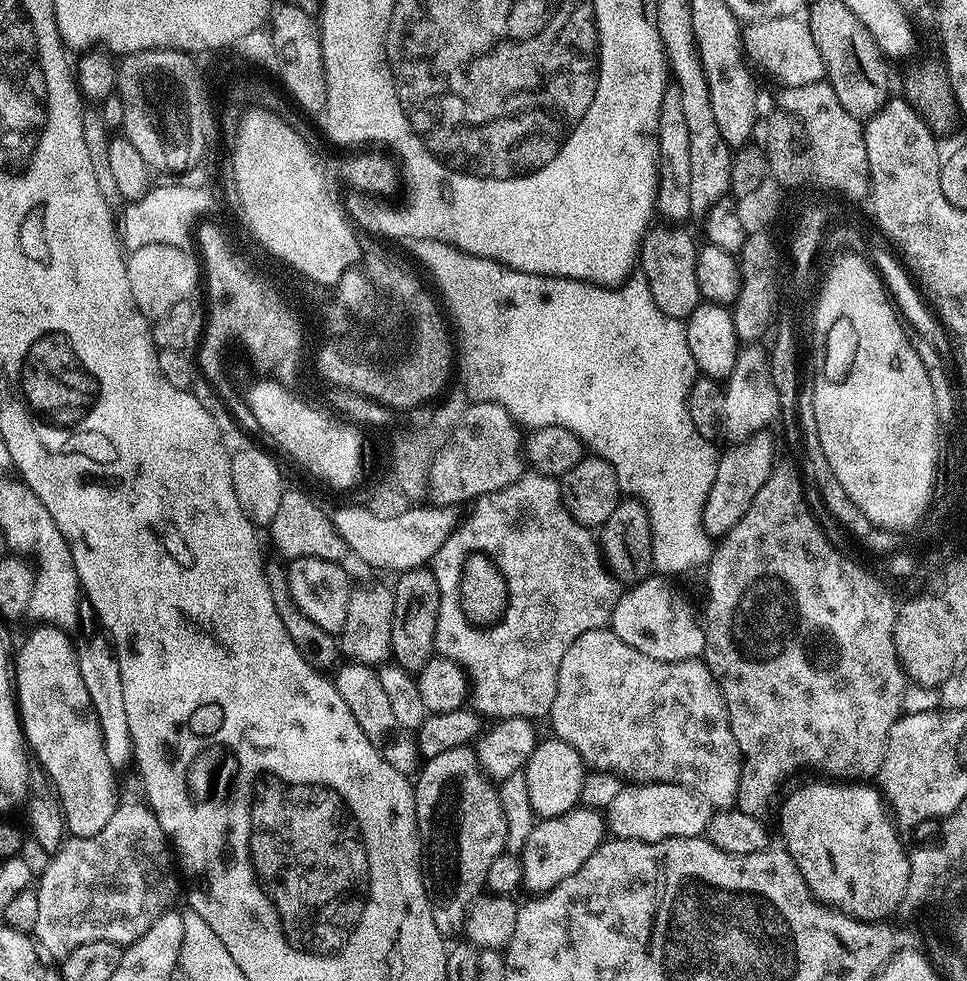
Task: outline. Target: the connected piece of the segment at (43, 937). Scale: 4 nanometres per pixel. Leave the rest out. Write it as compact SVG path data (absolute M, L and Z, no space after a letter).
M121 803L114 810L114 818L110 818L110 822L106 822L106 826L102 826L102 830L98 830L98 834L94 834L90 838L65 839L63 846L49 859L52 861L45 866L44 873L41 876L39 873L38 887L35 889L38 894L38 922L36 923L34 939L43 951L45 948L50 955L56 956L55 958L63 958L70 954L70 950L78 950L78 946L90 942L110 942L121 946L133 944L135 940L142 938L142 934L146 934L146 930L150 930L152 923L163 912L169 911L173 907L172 899L176 896L176 876L178 880L178 872L174 867L174 852L170 847L168 837L164 835L162 826L158 826L158 818L152 813L152 809L148 807L147 803L139 803Z

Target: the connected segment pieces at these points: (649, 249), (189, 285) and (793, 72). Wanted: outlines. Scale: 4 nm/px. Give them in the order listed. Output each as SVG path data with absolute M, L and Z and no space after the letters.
M664 226L668 228L649 227L640 243L638 257L638 271L644 275L644 280L650 286L650 294L662 310L675 320L687 321L691 312L702 302L698 290L698 272L696 270L696 253L698 243L688 232L683 232L683 227Z
M152 244L129 251L126 256L128 265L128 290L139 311L145 317L155 318L166 314L170 306L189 299L192 291L202 280L202 268L197 257L191 256L184 248L170 245Z
M795 15L752 20L743 27L742 35L748 62L757 71L760 69L772 79L786 85L787 89L818 84L826 78L825 64L805 19Z

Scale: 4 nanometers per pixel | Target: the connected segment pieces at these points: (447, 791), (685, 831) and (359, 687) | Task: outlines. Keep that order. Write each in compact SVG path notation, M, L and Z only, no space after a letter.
M475 747L446 750L438 758L424 760L414 780L416 793L416 831L420 838L420 866L424 869L424 888L434 914L434 926L446 938L452 938L464 926L468 907L485 891L488 875L497 856L508 848L508 823L497 785L484 775Z
M629 783L606 809L606 828L615 839L658 842L670 838L704 836L714 809L697 792L677 784Z
M348 660L335 669L334 683L338 694L342 694L342 702L350 706L354 722L362 726L362 734L370 738L372 745L379 750L382 758L386 758L386 762L390 762L390 766L394 766L394 770L398 770L403 776L411 777L422 760L416 745L416 737L409 729L404 728L402 722L398 722L397 716L394 715L390 697L386 695L386 690L382 690L379 671L371 664Z

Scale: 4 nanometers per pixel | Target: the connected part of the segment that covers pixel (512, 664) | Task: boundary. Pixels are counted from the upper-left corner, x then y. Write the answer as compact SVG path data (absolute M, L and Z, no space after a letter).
M532 470L515 480L510 486L482 496L471 505L470 511L476 518L484 518L484 546L494 554L500 566L506 566L506 576L512 590L512 608L508 616L508 632L520 628L522 614L522 634L508 634L508 650L496 650L498 646L482 646L482 644L504 644L496 642L502 628L486 634L486 638L478 634L468 634L458 626L458 620L442 620L442 630L436 630L436 652L441 656L458 662L468 673L474 685L475 711L485 717L507 718L509 716L547 717L554 706L554 694L558 682L558 666L562 666L562 658L566 650L582 634L590 630L608 628L612 622L614 606L620 600L621 585L611 575L605 565L602 549L594 535L593 529L582 526L566 510L564 499L560 493L560 482L555 476L541 476Z

